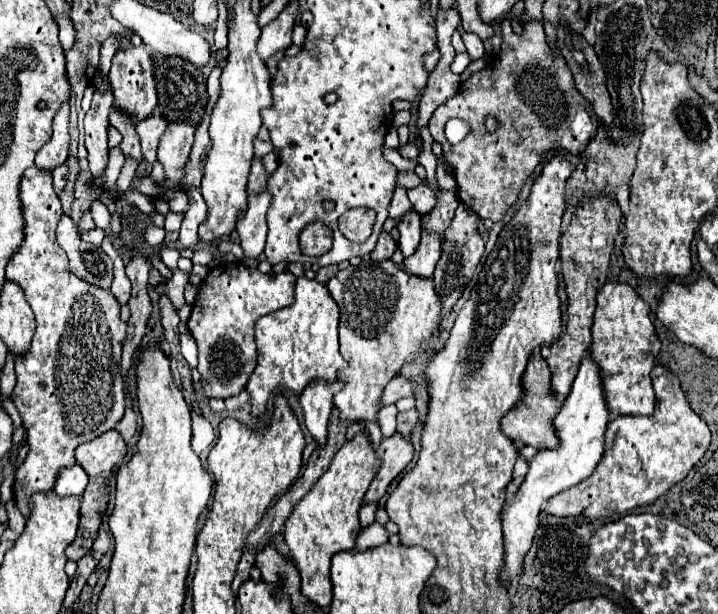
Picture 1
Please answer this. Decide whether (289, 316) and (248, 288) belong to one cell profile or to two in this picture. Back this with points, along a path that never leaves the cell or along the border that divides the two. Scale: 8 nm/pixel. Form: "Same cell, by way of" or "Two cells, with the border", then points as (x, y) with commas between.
Two cells, with the border (257, 360), (257, 347), (254, 339), (255, 320), (262, 318), (268, 313), (278, 311), (278, 309), (289, 307), (294, 302), (297, 278)

